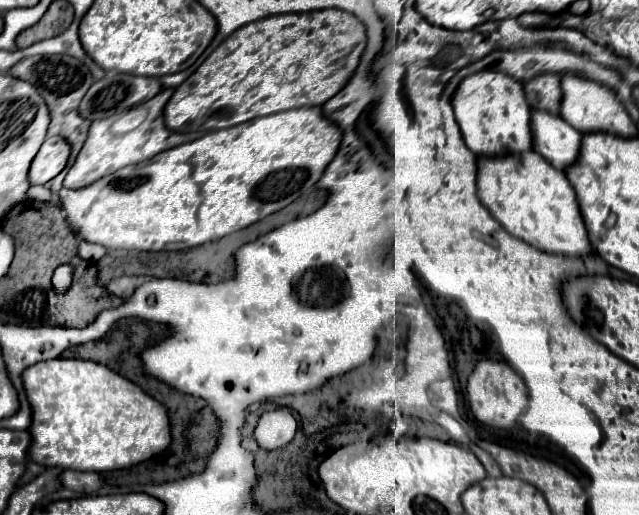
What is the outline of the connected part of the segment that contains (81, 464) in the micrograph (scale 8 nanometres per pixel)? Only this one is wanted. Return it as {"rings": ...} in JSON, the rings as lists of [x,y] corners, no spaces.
{"rings":[[[55,358],[39,362],[23,372],[23,384],[33,408],[33,426],[29,428],[33,442],[29,458],[45,468],[61,466],[83,472],[107,472],[137,466],[169,448],[171,420],[167,408],[145,394],[137,384],[119,376],[111,368],[89,360]]]}

